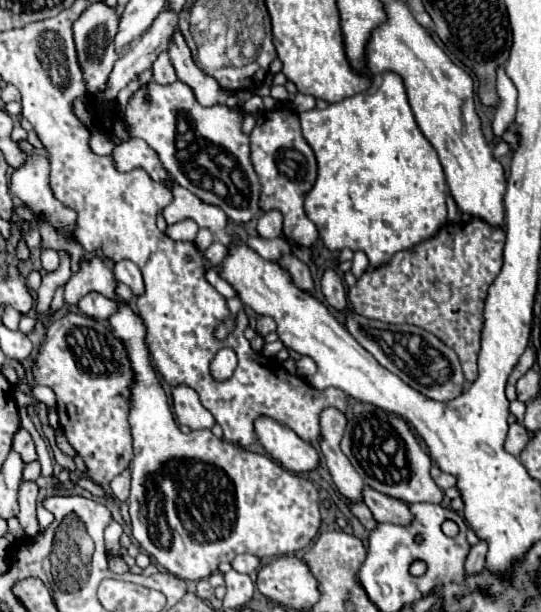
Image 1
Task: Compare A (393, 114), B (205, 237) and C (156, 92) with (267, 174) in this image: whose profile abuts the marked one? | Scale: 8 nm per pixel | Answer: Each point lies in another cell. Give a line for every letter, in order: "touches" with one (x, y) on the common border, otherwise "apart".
A: touches (315, 179)
B: apart
C: touches (256, 175)

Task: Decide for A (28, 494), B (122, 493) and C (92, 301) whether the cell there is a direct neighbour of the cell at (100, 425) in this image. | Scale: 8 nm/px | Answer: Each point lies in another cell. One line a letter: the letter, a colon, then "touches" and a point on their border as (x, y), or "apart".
A: apart
B: touches (117, 476)
C: touches (93, 318)

